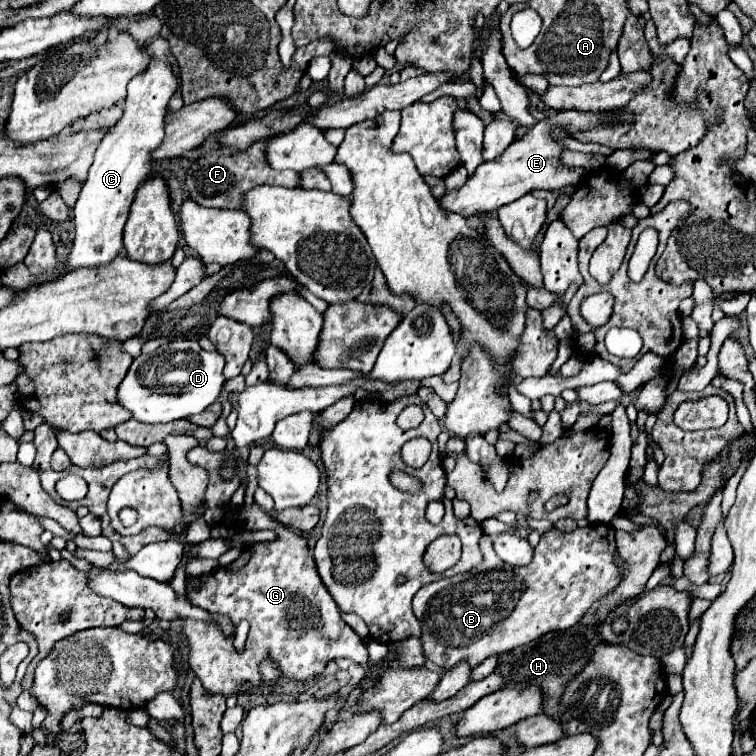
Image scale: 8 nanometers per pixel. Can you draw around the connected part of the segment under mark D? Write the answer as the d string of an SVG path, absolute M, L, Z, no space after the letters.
M191 339L173 341L169 345L159 347L157 353L139 355L133 361L127 377L123 379L123 383L117 391L119 405L129 409L133 413L133 417L143 423L169 423L169 421L177 421L177 419L187 419L189 415L205 411L213 403L221 403L221 389L227 381L223 377L223 365L225 365L225 359L221 353L203 351L197 341L191 341Z

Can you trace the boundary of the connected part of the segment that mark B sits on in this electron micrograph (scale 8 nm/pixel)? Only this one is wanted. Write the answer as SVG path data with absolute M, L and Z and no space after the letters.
M589 525L571 533L561 533L553 529L539 541L533 561L527 567L511 567L511 571L509 565L499 561L499 557L495 555L491 537L483 535L479 541L479 549L483 553L483 561L479 567L455 577L427 583L417 591L413 599L413 613L421 623L423 655L433 665L443 669L449 669L461 661L467 661L473 669L491 655L501 655L515 647L537 641L539 637L543 637L543 633L561 631L575 625L599 597L615 589L621 581L619 567L615 565L613 533L605 533L607 529L611 527Z

